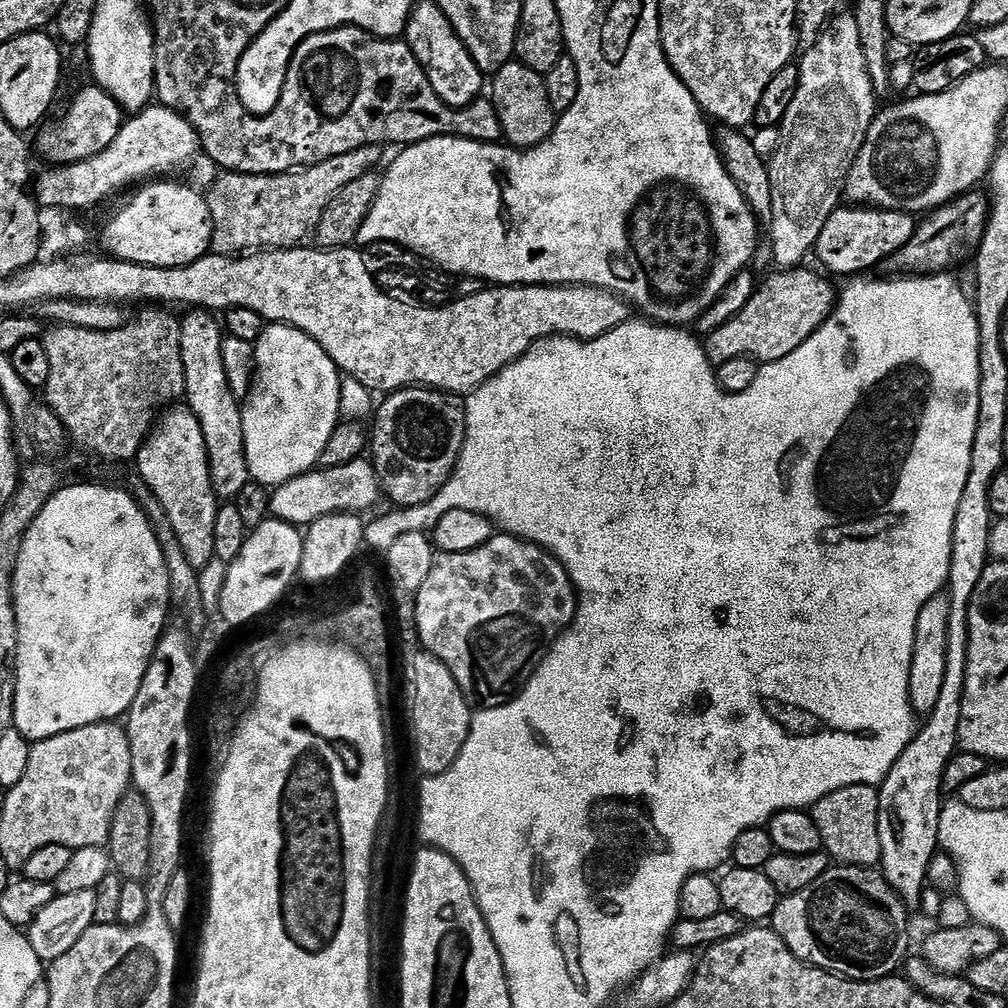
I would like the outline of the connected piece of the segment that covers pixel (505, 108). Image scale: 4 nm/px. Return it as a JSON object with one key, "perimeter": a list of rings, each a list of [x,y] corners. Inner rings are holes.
{"perimeter":[[[511,60],[497,71],[496,76],[501,81],[500,100],[497,99],[496,104],[507,143],[521,150],[543,144],[555,132],[558,123],[558,113],[550,100],[545,75],[530,70],[518,60]]]}

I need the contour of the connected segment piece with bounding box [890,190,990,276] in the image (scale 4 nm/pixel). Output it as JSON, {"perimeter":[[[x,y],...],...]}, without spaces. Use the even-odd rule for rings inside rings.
{"perimeter":[[[973,190],[943,208],[935,209],[927,217],[928,220],[917,227],[914,238],[902,246],[902,250],[892,257],[891,267],[897,268],[897,273],[909,276],[926,276],[929,274],[944,274],[951,264],[964,260],[975,253],[984,240],[985,227],[990,213],[990,200],[980,190]]]}

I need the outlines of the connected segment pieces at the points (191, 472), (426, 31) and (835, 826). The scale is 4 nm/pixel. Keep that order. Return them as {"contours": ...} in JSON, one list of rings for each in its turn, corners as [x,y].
{"contours":[[[[176,406],[165,411],[148,433],[134,464],[140,467],[140,476],[148,483],[151,495],[164,507],[166,518],[171,521],[188,561],[193,568],[203,570],[211,560],[217,559],[216,523],[221,505],[216,504],[218,493],[212,484],[206,438],[192,409]]],[[[422,2],[417,5],[408,23],[406,40],[420,60],[420,65],[428,71],[430,82],[438,98],[442,98],[442,102],[446,102],[452,108],[467,108],[469,104],[481,99],[483,92],[480,91],[484,88],[485,69],[476,63],[476,59],[468,52],[468,47],[437,4]]],[[[855,784],[831,792],[815,804],[814,817],[827,855],[833,861],[857,868],[872,868],[881,863],[886,847],[882,835],[882,796],[873,785]]]]}

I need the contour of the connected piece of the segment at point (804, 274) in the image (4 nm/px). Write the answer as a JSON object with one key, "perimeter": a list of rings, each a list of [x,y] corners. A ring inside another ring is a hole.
{"perimeter":[[[797,266],[768,279],[742,312],[713,334],[707,347],[709,356],[720,364],[738,357],[765,364],[788,357],[806,343],[827,322],[838,303],[837,289],[832,289],[829,277],[806,269]]]}

